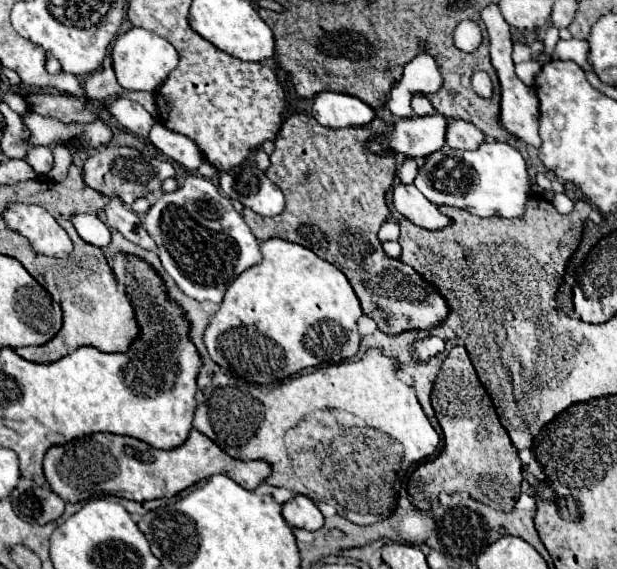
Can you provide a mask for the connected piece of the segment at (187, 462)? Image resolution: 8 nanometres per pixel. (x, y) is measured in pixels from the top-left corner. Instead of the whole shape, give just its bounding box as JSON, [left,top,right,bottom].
[43,429,271,503]

